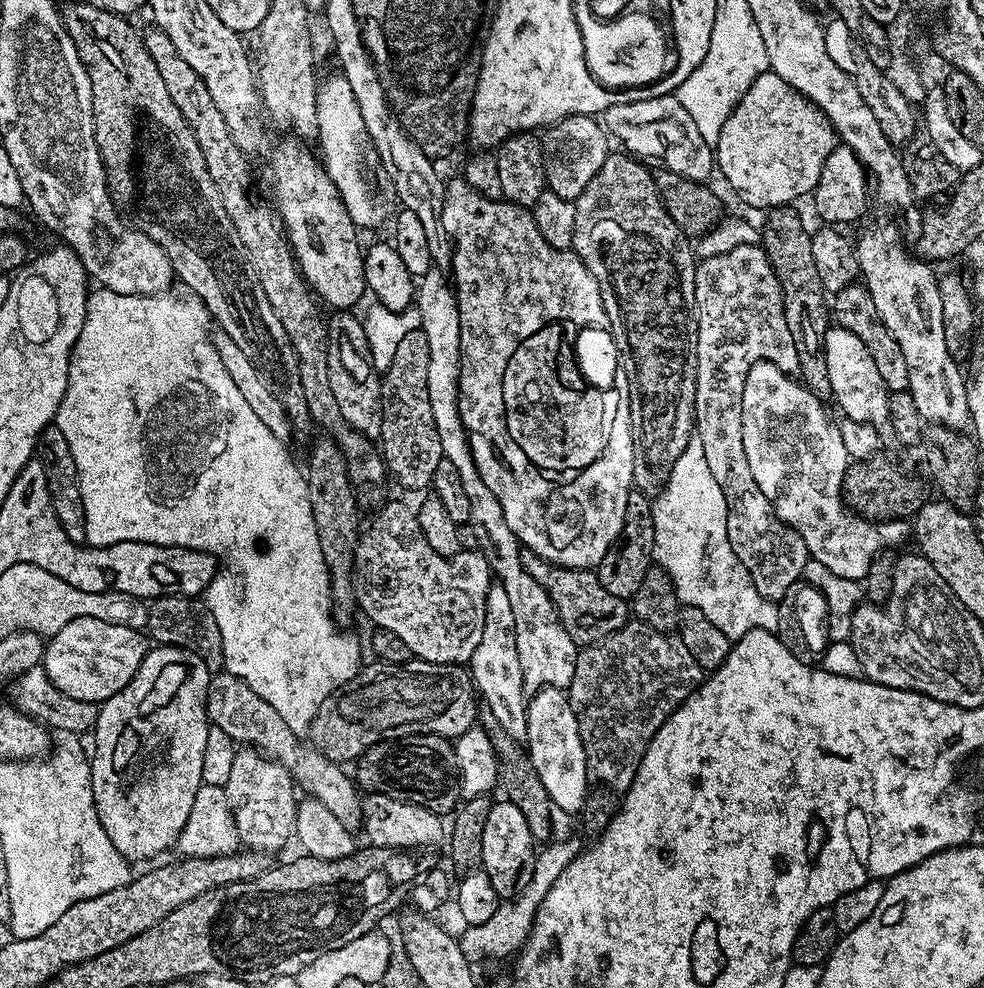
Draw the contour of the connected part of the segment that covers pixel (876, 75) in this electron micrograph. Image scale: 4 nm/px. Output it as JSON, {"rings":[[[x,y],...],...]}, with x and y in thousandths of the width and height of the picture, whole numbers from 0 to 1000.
{"rings":[[[847,19],[846,24],[841,24],[838,31],[839,51],[843,59],[848,60],[852,69],[856,70],[860,76],[865,78],[872,93],[876,96],[877,102],[887,112],[889,121],[900,136],[903,143],[912,148],[922,145],[929,137],[929,132],[933,130],[933,119],[929,117],[928,106],[917,97],[915,91],[902,80],[899,72],[889,67],[884,57],[880,54],[877,41],[867,32],[867,29],[860,26],[857,20]]]}

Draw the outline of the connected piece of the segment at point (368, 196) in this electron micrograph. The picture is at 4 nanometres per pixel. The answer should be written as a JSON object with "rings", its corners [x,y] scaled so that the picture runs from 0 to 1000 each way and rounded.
{"rings":[[[348,75],[340,76],[330,85],[328,82],[321,95],[321,114],[325,124],[323,147],[329,153],[327,165],[363,232],[382,231],[393,221],[394,211],[382,199],[382,194],[374,183],[374,174],[370,171],[372,135],[368,111],[364,111],[364,103],[360,99],[360,91],[356,91],[356,83],[352,83]]]}

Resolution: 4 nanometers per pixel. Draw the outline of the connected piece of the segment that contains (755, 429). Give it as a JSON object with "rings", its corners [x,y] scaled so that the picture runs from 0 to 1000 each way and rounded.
{"rings":[[[772,364],[765,368],[758,381],[756,395],[754,397],[754,451],[758,455],[758,468],[762,468],[762,480],[766,480],[768,498],[776,501],[786,519],[791,523],[792,529],[801,530],[813,541],[815,549],[819,549],[819,557],[824,566],[830,567],[841,578],[846,578],[856,585],[877,588],[885,575],[887,567],[899,557],[912,556],[921,545],[926,544],[927,532],[922,525],[917,526],[880,526],[877,522],[865,517],[858,509],[858,481],[863,472],[860,451],[856,451],[856,439],[854,438],[851,426],[841,422],[841,417],[837,414],[838,406],[829,401],[821,392],[815,388],[808,380],[795,376],[791,370],[787,370],[780,364]]]}

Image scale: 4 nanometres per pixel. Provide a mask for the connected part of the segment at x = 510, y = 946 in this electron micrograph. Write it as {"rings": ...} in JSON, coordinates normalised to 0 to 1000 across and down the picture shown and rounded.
{"rings":[[[585,846],[579,847],[578,850],[569,850],[566,854],[563,853],[558,853],[548,859],[543,885],[539,885],[539,893],[523,909],[509,914],[504,924],[495,933],[475,936],[471,940],[473,943],[466,944],[467,961],[477,974],[485,974],[484,972],[494,968],[517,967],[516,969],[519,969],[527,964],[528,959],[533,956],[533,950],[539,945],[541,934],[547,925],[547,917],[551,917],[551,909],[555,909],[559,897],[563,897],[567,885],[571,885],[571,881],[579,877],[579,872],[591,861],[591,853],[589,854]]]}

